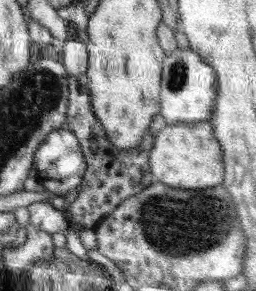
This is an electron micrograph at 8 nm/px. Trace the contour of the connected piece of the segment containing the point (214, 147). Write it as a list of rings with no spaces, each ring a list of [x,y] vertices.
[[[208,120],[202,122],[177,122],[166,125],[154,136],[149,152],[149,171],[152,183],[162,183],[174,188],[203,189],[215,187],[223,181],[222,145],[215,137],[213,126]]]

